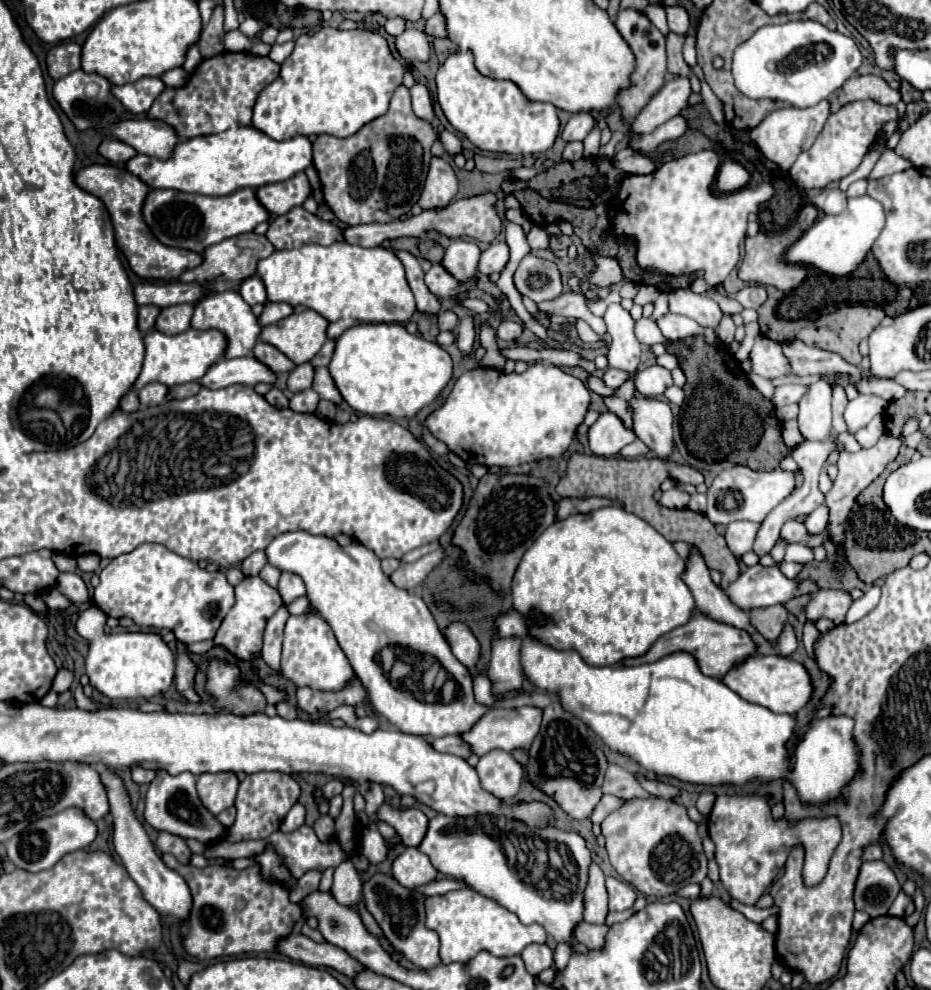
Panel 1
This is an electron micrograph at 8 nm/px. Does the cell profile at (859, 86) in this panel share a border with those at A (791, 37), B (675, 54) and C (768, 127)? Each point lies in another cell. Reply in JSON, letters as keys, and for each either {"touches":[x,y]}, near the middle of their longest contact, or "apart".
{"A":{"touches":[842,85]},"B":"apart","C":{"touches":[829,105]}}

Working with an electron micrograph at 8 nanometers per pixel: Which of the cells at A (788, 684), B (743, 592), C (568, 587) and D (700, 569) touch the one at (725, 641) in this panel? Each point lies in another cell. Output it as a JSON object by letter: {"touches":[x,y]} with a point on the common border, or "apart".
{"A":{"touches":[736,663]},"B":"apart","C":{"touches":[659,637]},"D":{"touches":[723,622]}}

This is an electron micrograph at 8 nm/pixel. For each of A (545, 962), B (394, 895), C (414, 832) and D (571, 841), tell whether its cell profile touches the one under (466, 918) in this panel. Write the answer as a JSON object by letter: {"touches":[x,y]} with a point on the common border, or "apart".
{"A":{"touches":[532,943]},"B":{"touches":[431,928]},"C":"apart","D":{"touches":[509,910]}}

